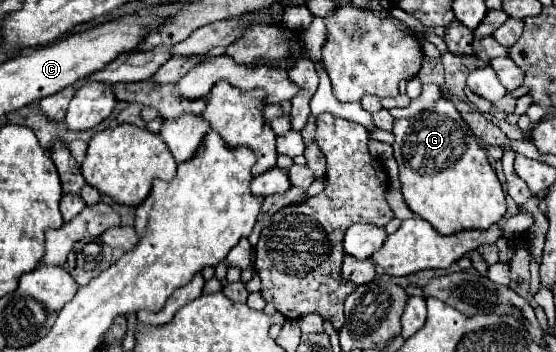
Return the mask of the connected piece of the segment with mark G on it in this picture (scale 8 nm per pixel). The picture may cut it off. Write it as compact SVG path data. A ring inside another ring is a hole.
M441 98L433 108L423 110L413 118L397 120L393 126L393 134L395 134L393 150L395 160L399 164L399 180L405 204L423 220L427 220L437 232L447 236L463 230L487 230L503 218L507 206L497 174L491 168L485 150L477 144L475 134L461 120L459 112L449 100Z

